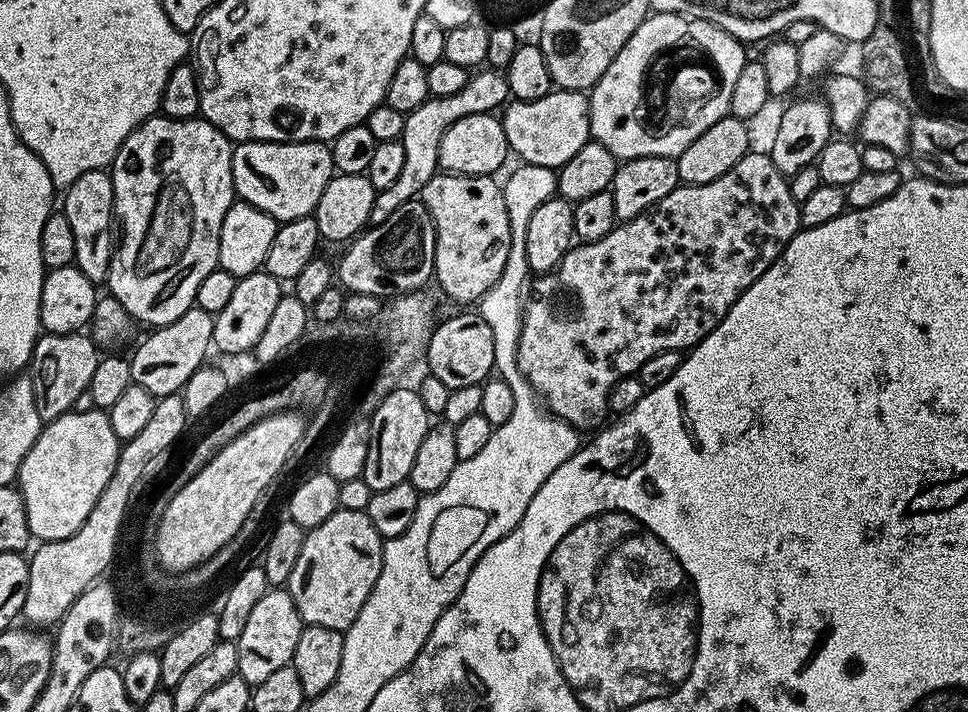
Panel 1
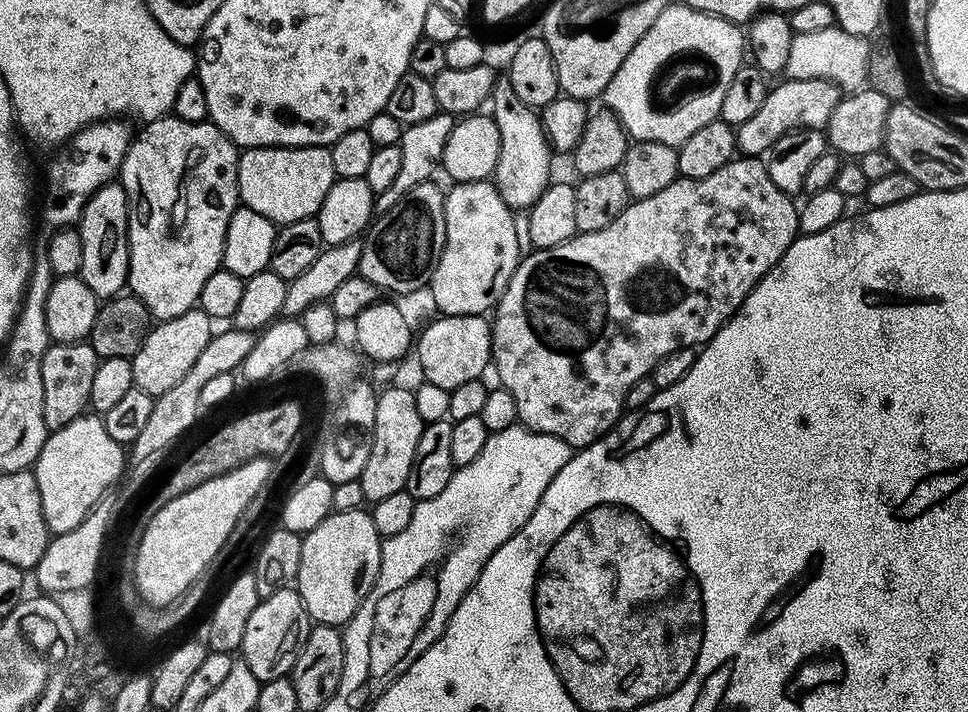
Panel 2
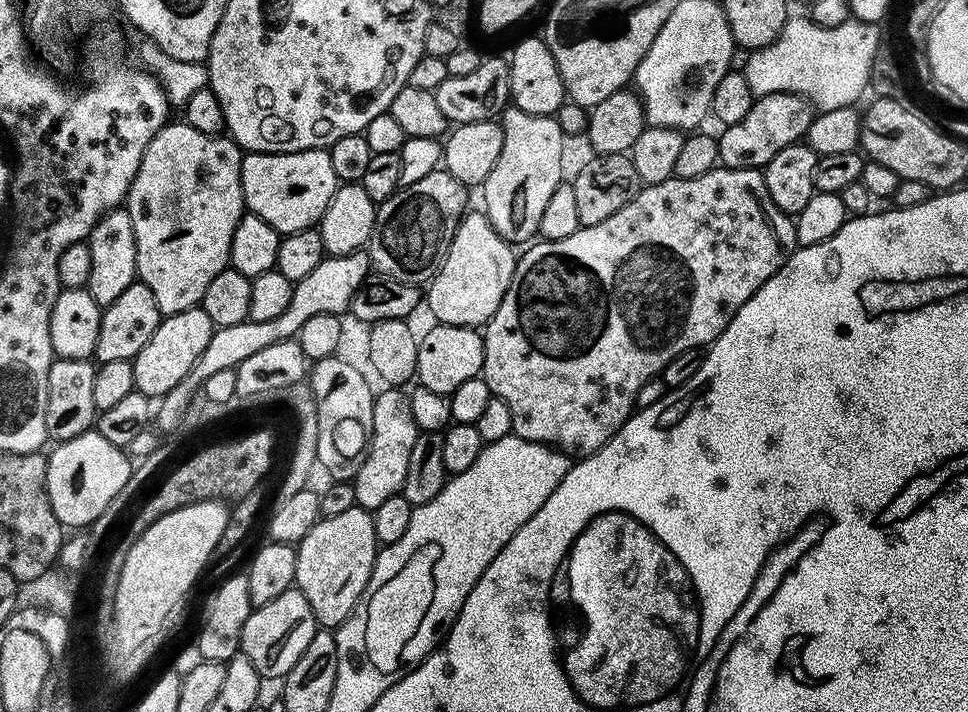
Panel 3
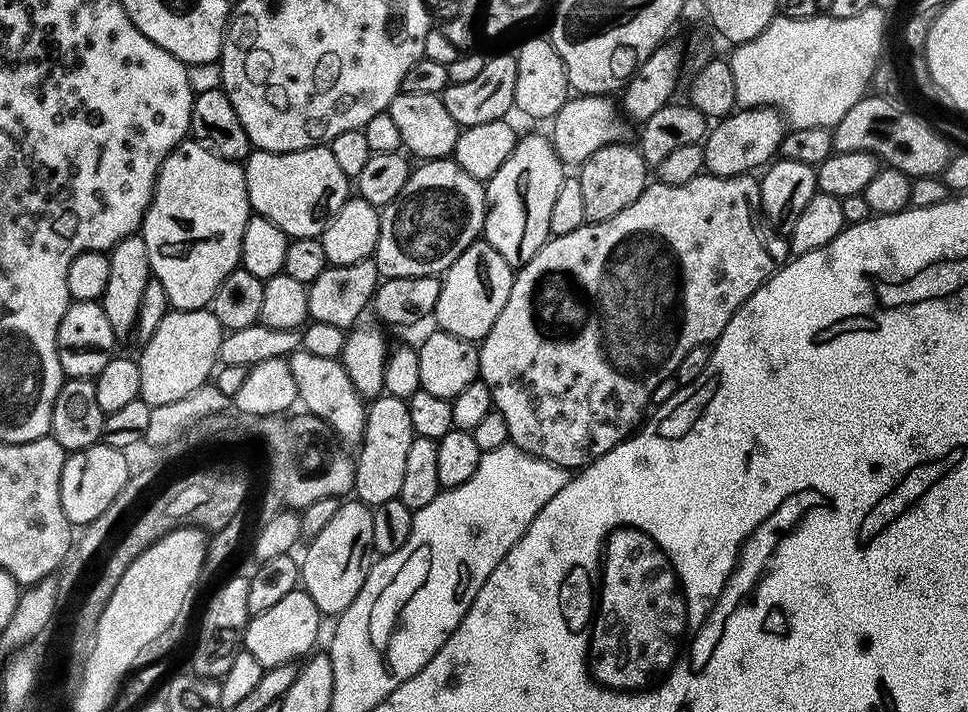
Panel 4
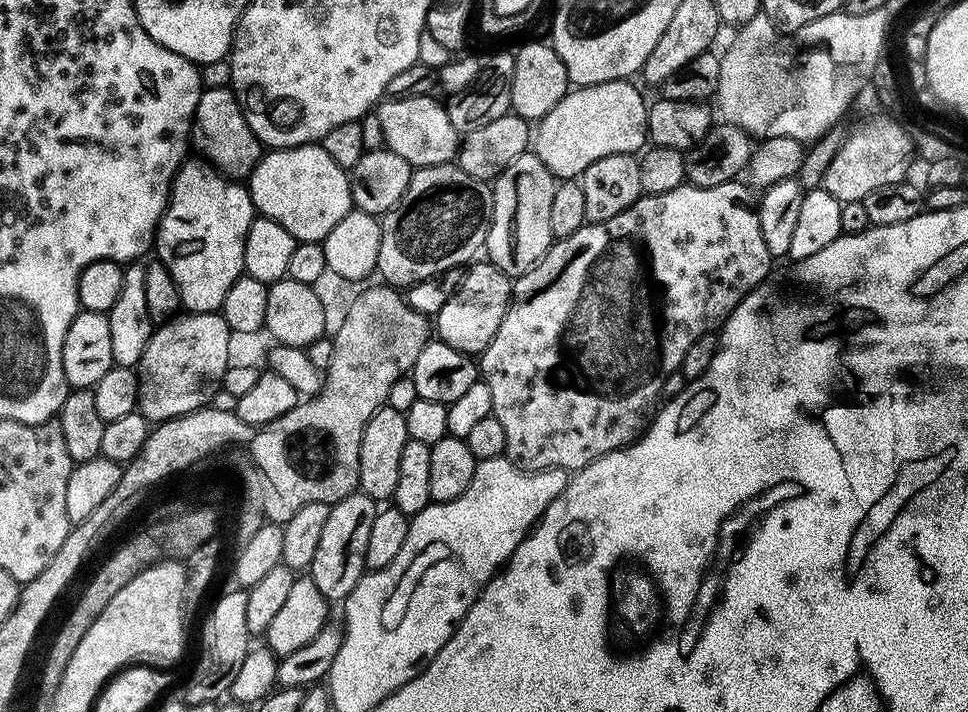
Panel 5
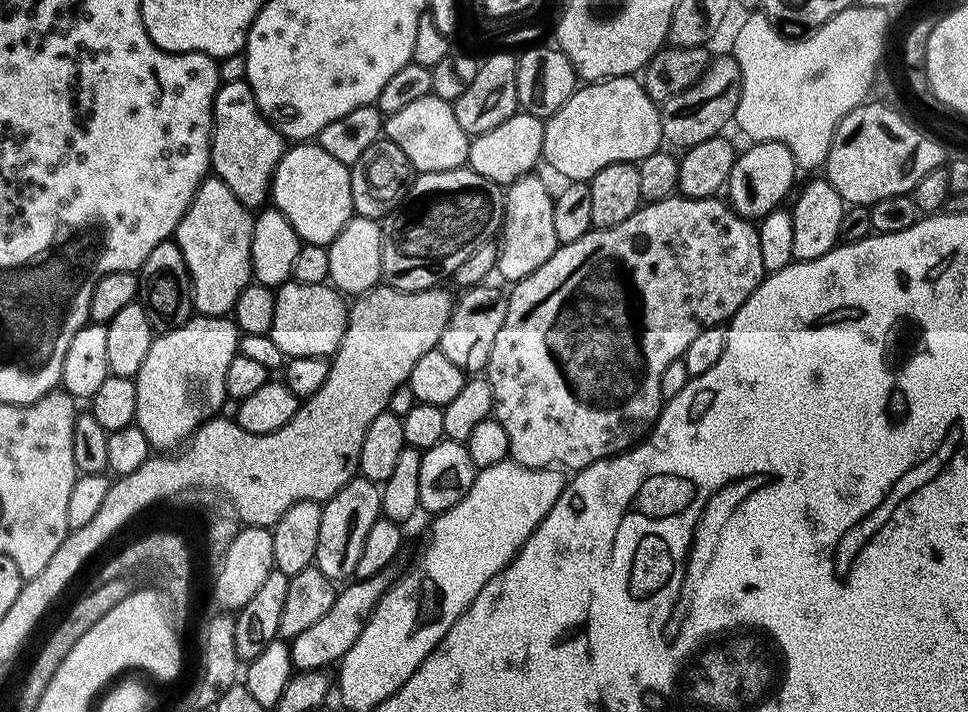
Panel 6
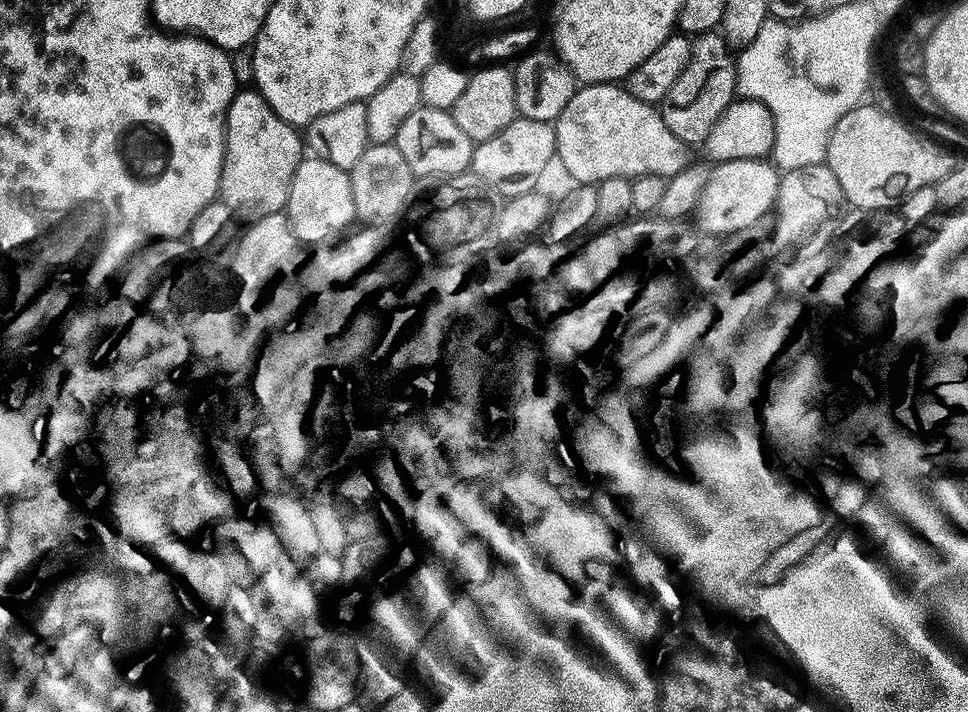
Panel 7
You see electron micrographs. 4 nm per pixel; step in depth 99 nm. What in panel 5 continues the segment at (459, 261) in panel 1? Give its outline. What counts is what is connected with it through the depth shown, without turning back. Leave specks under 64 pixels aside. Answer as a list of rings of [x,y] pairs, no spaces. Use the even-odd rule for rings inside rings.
[[[475,264],[465,271],[464,281],[450,302],[446,302],[446,306],[442,306],[442,310],[438,310],[434,317],[434,332],[438,340],[471,358],[484,352],[486,346],[490,346],[494,334],[498,334],[498,326],[502,326],[502,318],[508,303],[512,301],[513,285],[510,277],[496,268],[495,264]]]

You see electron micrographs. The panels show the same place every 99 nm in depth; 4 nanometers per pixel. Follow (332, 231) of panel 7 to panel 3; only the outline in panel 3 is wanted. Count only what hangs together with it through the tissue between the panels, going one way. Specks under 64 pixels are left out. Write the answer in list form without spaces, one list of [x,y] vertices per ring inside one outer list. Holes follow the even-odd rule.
[[[311,148],[301,152],[249,152],[240,161],[240,185],[244,195],[245,209],[251,215],[265,220],[278,233],[289,234],[306,231],[319,225],[326,206],[334,198],[338,181],[330,154],[322,148]]]

